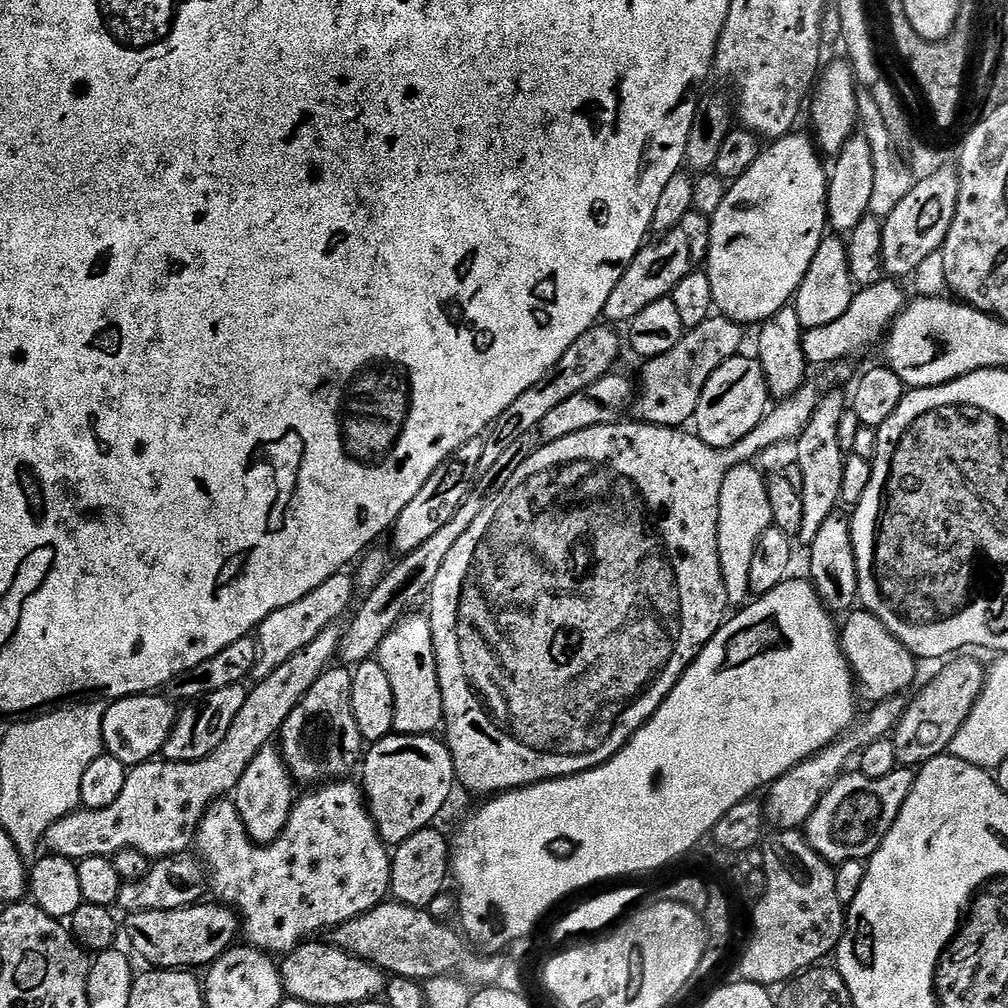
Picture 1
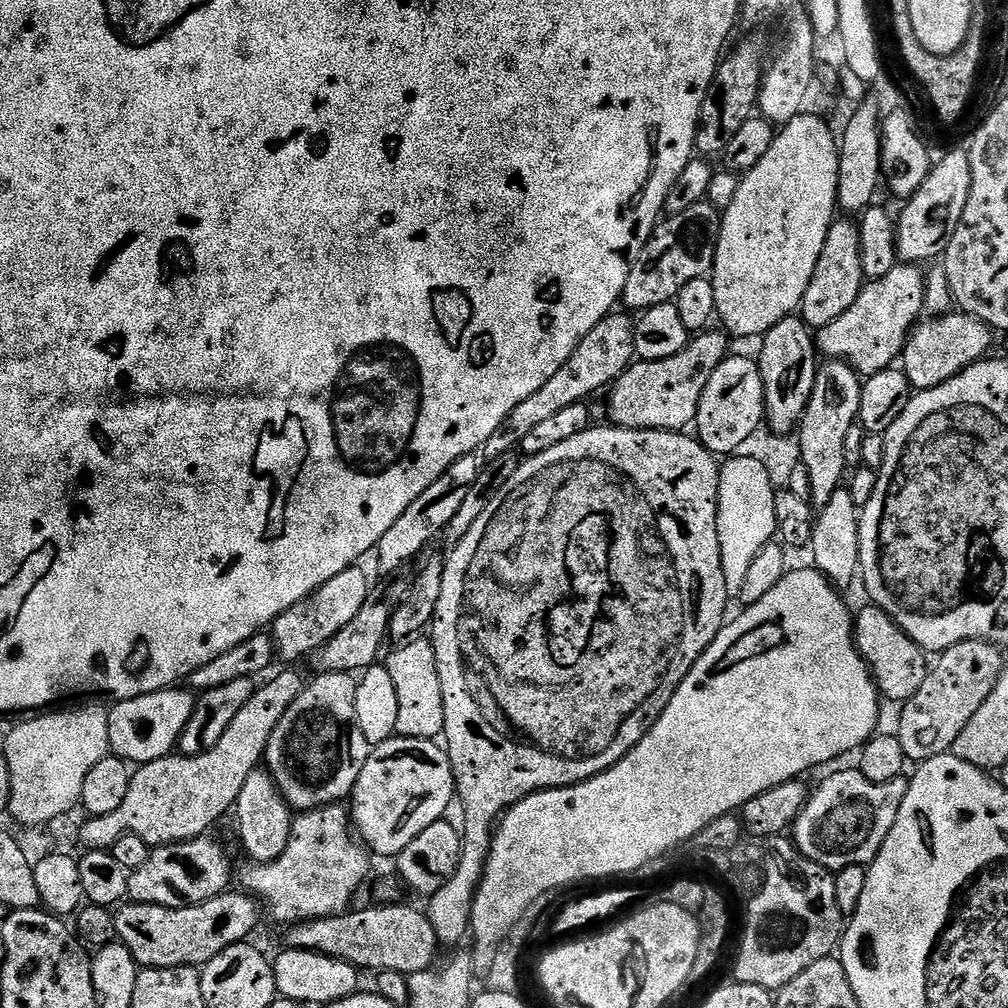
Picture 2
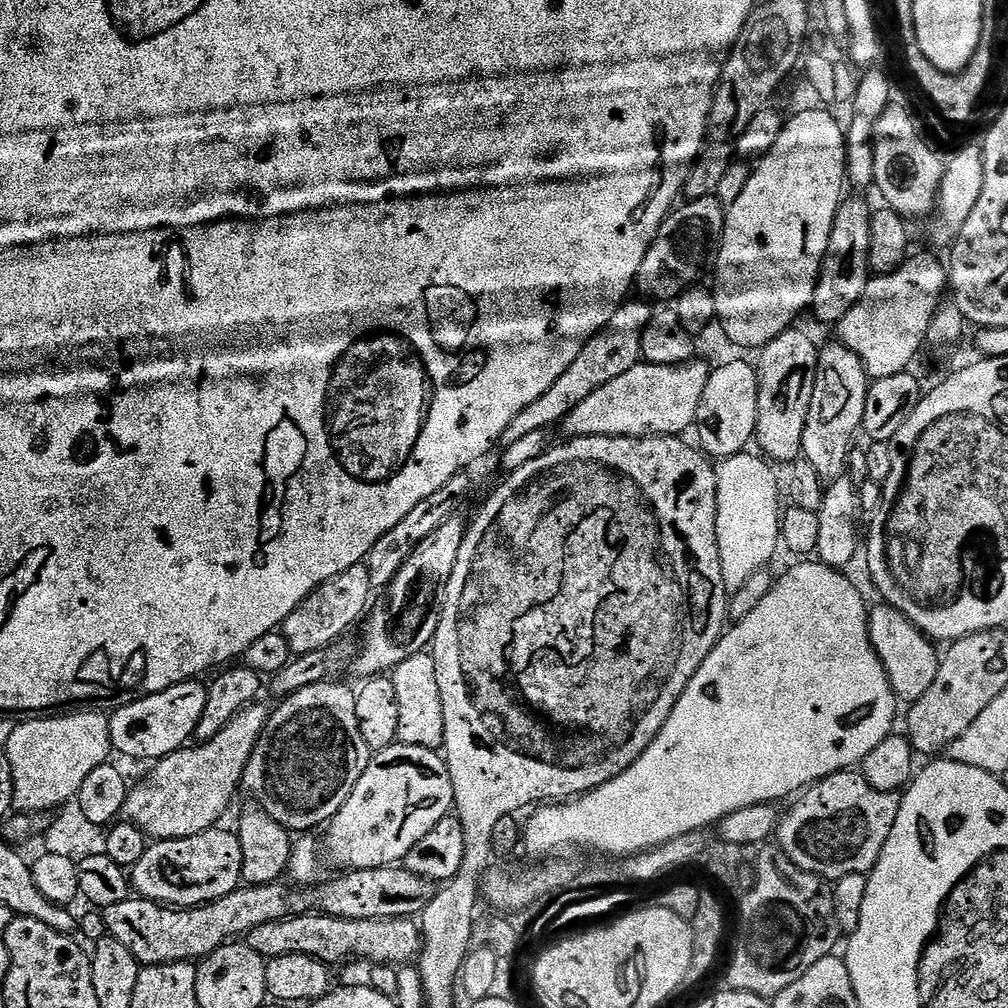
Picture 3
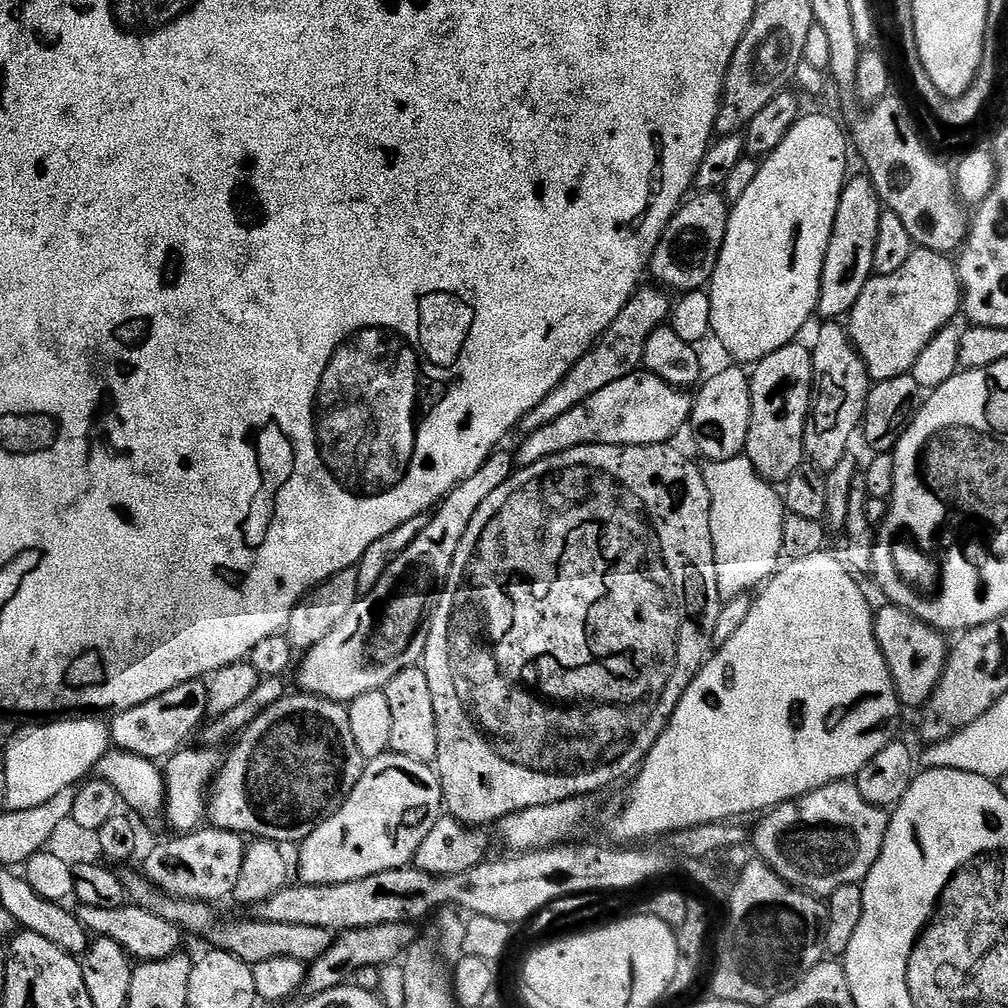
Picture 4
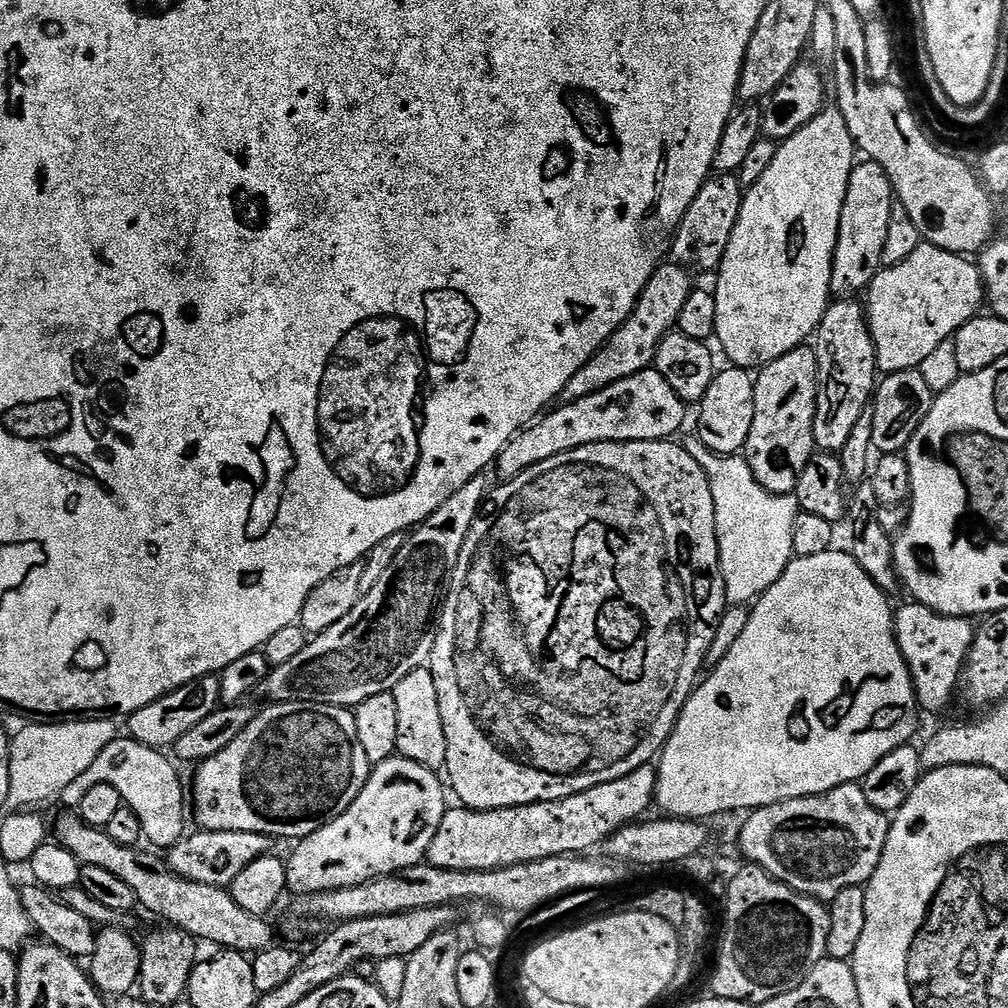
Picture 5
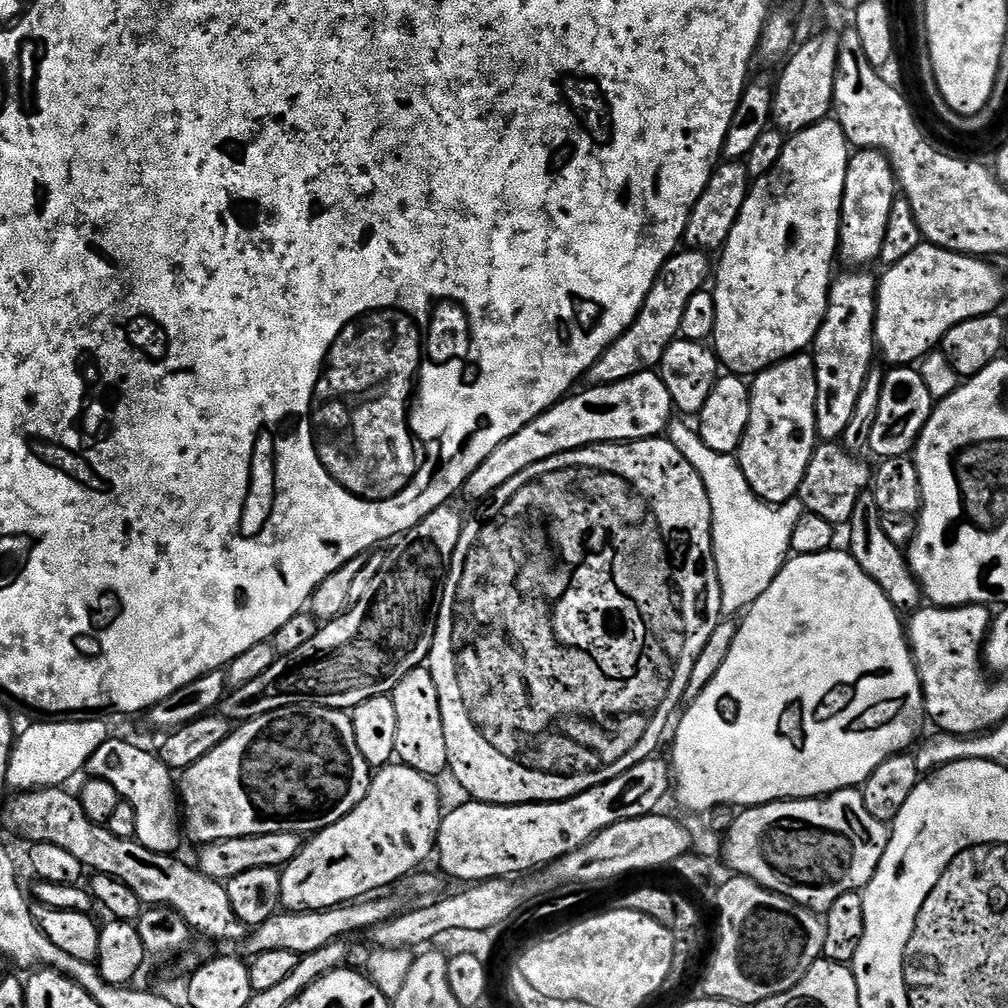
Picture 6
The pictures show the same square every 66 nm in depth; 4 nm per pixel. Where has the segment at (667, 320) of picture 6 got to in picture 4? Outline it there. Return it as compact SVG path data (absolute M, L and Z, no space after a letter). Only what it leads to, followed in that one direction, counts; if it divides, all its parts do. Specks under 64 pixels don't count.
M647 286L637 288L635 294L626 302L622 314L614 318L612 325L592 345L592 351L587 352L566 373L562 382L558 382L558 386L554 386L554 390L550 390L550 394L546 394L546 398L542 398L542 402L538 402L534 410L524 415L518 425L519 431L522 430L521 433L527 434L554 422L554 418L562 418L566 410L586 402L590 394L598 394L598 390L610 386L610 382L618 382L618 378L626 378L637 371L644 363L644 351L650 342L650 334L654 334L654 330L662 327L671 317L673 307L674 300L671 300L666 293Z

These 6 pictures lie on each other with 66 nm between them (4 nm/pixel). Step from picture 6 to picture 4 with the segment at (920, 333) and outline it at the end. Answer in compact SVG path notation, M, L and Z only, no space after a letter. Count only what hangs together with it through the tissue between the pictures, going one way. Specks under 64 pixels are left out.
M917 247L906 258L906 262L898 270L873 275L862 290L858 302L853 306L846 327L853 343L859 349L868 366L873 381L889 380L895 376L903 376L915 369L922 350L947 326L953 323L962 312L962 287L960 272L955 263L934 248Z

